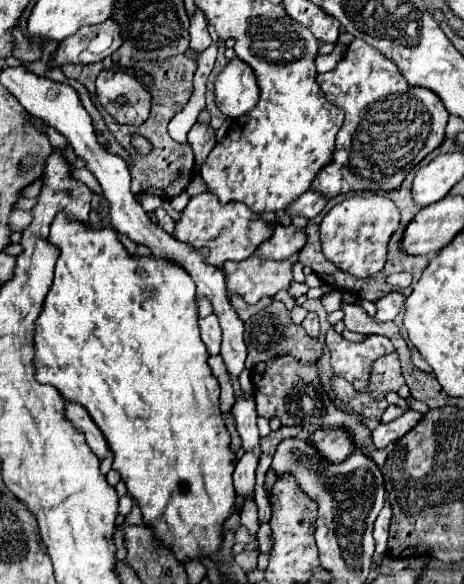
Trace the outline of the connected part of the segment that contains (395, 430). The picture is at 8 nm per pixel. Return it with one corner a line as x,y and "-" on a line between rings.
409,409
409,411
405,411
399,419
391,421
391,423
379,423
379,425
375,427
375,431
371,433
373,443
377,445
377,449
383,449
383,447
387,447
389,443
395,443
395,441
401,439
405,433
409,433
409,431
419,423
421,417
423,417
423,415
421,415
419,411

